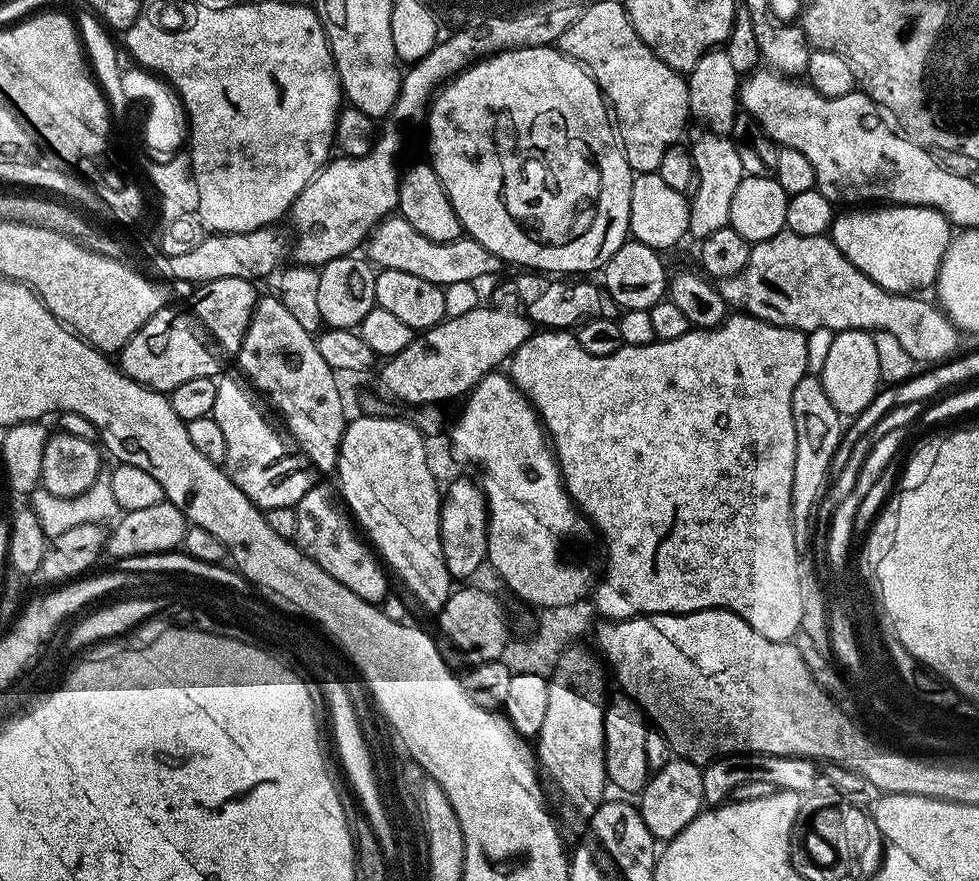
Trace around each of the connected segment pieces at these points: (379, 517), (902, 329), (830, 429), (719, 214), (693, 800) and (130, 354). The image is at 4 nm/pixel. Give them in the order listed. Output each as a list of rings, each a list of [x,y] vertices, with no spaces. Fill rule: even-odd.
[[[363,414],[357,420],[349,419],[344,426],[344,433],[342,434],[342,442],[340,443],[340,450],[336,454],[336,467],[334,469],[335,479],[338,481],[340,495],[344,497],[344,502],[348,506],[349,513],[358,525],[359,531],[366,537],[369,545],[373,546],[376,554],[380,557],[384,566],[391,572],[391,575],[398,578],[404,593],[405,601],[413,611],[432,612],[432,614],[439,613],[442,606],[451,596],[454,588],[454,581],[449,574],[446,567],[445,555],[442,553],[442,544],[440,538],[440,502],[442,499],[442,488],[436,485],[436,476],[432,473],[432,468],[428,465],[428,448],[426,437],[412,424],[411,419],[404,418],[399,420],[396,416],[390,414],[373,415]]]
[[[790,231],[779,232],[774,238],[766,238],[752,245],[750,262],[738,274],[729,280],[719,281],[720,293],[725,302],[741,313],[764,320],[779,328],[796,328],[805,334],[819,328],[828,328],[833,333],[846,330],[862,330],[863,332],[889,331],[902,344],[910,358],[920,366],[932,366],[937,362],[947,361],[957,355],[956,347],[960,344],[962,333],[945,314],[939,303],[931,299],[923,300],[920,294],[901,294],[888,292],[882,286],[875,284],[862,270],[858,270],[834,246],[827,236],[803,236]]]
[[[806,374],[794,386],[794,398],[790,402],[790,410],[794,410],[794,438],[796,453],[794,454],[794,486],[792,487],[792,525],[797,533],[804,534],[808,528],[808,519],[830,481],[830,458],[834,458],[834,450],[838,450],[840,439],[844,436],[845,425],[838,410],[834,410],[834,402],[822,386],[819,375]]]
[[[707,130],[697,131],[697,136],[690,143],[690,151],[696,167],[694,191],[690,196],[688,209],[690,222],[688,230],[697,241],[705,240],[714,230],[729,227],[730,201],[738,190],[738,182],[745,178],[742,158],[738,158],[738,150],[734,142],[727,135]],[[696,192],[696,193],[695,193]]]
[[[671,759],[666,766],[649,775],[647,786],[638,793],[638,807],[646,830],[650,830],[656,841],[667,842],[682,834],[682,830],[686,830],[686,826],[690,826],[690,822],[706,808],[701,765],[693,760]]]
[[[218,278],[218,282],[199,285],[185,300],[158,310],[158,314],[147,320],[134,338],[130,338],[130,342],[120,349],[120,371],[142,387],[165,394],[171,394],[178,386],[182,386],[182,382],[191,382],[193,378],[219,377],[235,361],[236,351],[242,346],[248,324],[252,321],[252,312],[256,308],[256,288],[257,285],[246,278]]]

